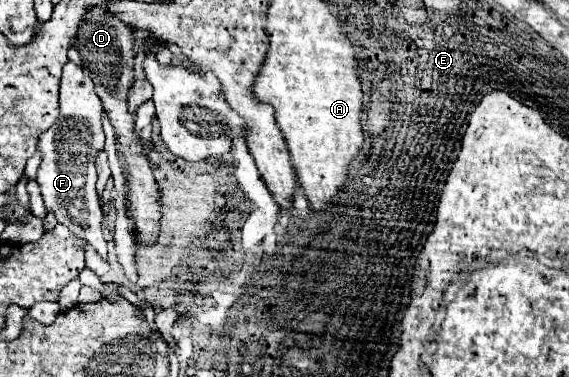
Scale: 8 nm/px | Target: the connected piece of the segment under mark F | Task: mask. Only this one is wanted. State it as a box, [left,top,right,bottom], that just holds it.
[37,61,105,239]

